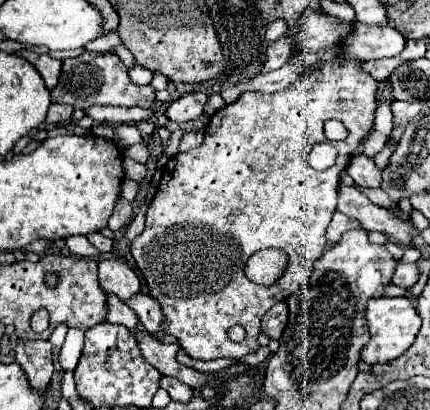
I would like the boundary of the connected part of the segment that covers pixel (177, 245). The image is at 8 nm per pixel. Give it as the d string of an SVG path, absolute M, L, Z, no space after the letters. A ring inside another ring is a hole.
M330 61L322 69L310 69L292 85L276 93L246 91L238 101L216 111L204 131L204 143L198 149L180 153L168 161L156 195L146 213L146 227L132 245L132 257L142 271L150 293L160 301L166 317L166 333L176 337L180 347L200 361L218 357L240 359L254 353L260 333L262 315L278 301L300 289L310 277L314 261L326 247L326 229L336 211L340 171L348 165L358 145L368 137L374 125L378 81L362 67L360 61ZM338 119L348 129L344 141L328 141L324 121ZM316 143L332 143L338 149L336 165L326 171L312 171L308 153ZM260 249L282 249L288 255L282 277L270 287L250 283L244 273L246 261ZM232 325L246 329L246 339L234 343L226 331Z

